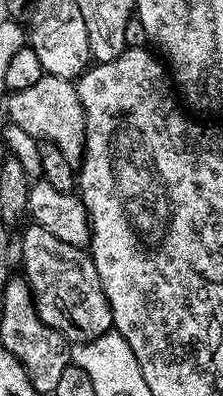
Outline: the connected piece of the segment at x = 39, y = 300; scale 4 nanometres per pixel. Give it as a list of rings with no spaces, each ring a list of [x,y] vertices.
[[[32,223],[29,226],[18,237],[22,243],[19,264],[24,265],[22,276],[32,288],[32,298],[40,318],[69,343],[98,339],[98,335],[109,333],[113,328],[112,304],[102,291],[102,283],[91,256],[83,248],[71,246],[50,235],[40,225]]]

